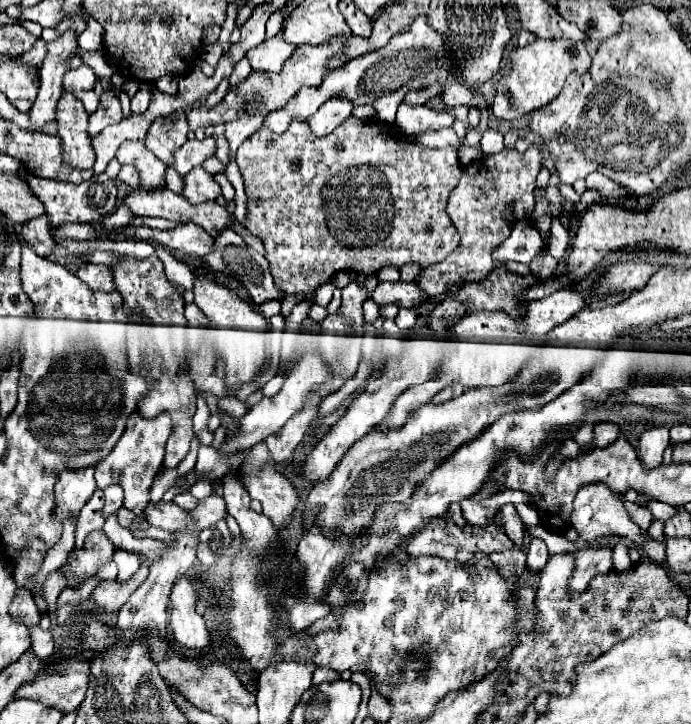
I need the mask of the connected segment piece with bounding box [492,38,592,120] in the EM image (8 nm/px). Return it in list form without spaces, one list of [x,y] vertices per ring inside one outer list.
[[[534,38],[524,48],[510,52],[510,60],[512,60],[512,70],[498,82],[498,92],[492,104],[494,116],[502,120],[504,116],[508,120],[518,118],[526,112],[532,112],[534,108],[540,108],[552,102],[560,94],[570,72],[576,71],[584,74],[592,64],[591,56],[584,42],[578,42],[577,46],[571,50],[562,50],[560,46],[554,44],[554,40],[544,40],[544,38]]]

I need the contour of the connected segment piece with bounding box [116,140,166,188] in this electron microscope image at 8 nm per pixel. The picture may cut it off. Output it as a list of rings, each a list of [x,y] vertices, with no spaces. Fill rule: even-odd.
[[[126,140],[124,144],[120,144],[116,158],[120,160],[120,164],[132,164],[140,170],[140,186],[144,188],[164,186],[166,166],[146,148],[142,140]]]

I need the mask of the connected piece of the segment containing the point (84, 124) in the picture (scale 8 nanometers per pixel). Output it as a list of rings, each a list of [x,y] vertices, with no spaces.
[[[64,92],[56,108],[58,136],[64,142],[64,160],[76,168],[92,168],[96,152],[88,136],[88,112],[72,92]]]

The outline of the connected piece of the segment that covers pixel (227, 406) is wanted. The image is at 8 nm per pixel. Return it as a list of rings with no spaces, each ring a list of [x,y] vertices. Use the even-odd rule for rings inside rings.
[[[233,396],[220,398],[218,404],[220,406],[220,410],[230,412],[238,419],[240,419],[247,412],[247,408],[244,403]]]

